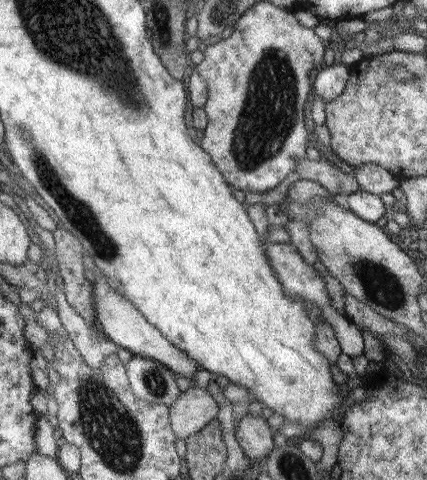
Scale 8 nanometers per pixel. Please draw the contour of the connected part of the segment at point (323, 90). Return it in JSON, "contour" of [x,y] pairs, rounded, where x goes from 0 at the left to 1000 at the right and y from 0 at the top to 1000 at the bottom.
{"contour":[[[778,133],[756,138],[731,169],[733,194],[766,213],[801,196],[815,167],[815,138]]]}

